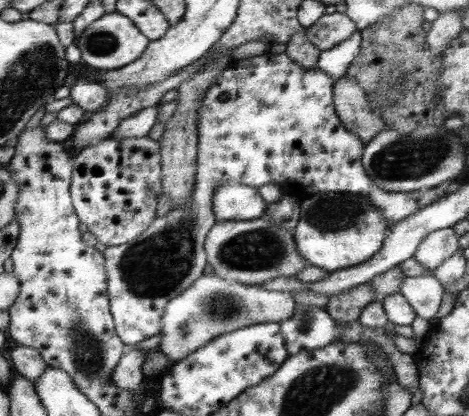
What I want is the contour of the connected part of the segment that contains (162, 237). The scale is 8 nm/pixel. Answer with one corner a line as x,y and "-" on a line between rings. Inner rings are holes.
266,51
263,54
252,56
249,58
239,59
232,61
228,67
221,71
220,75
216,77
214,83
207,87
206,94
203,95
202,102
200,102
198,109
198,165
195,169
195,186
192,190
192,196
186,204
178,206
178,208
170,209
168,214
155,218
151,222
151,226
140,234
137,238
131,242
127,242
116,246
107,246
102,252
104,260
107,261
107,294
110,296
110,312
112,319
115,324
115,333
123,344
127,347
137,347
146,343
151,343
154,339
158,338
160,331
162,331
162,317
164,315
164,306
175,298
178,294
182,294
192,282
196,282
203,275
204,267
206,267
206,252
203,250
204,242
206,241
207,233
213,226
215,226
215,213
213,211
213,196
215,195
216,188
224,182
238,182
244,185
252,187
260,187
266,183
273,183
278,185
281,194
288,194
293,196
296,200
302,201
308,196
320,194
323,192
333,193
348,193
351,195
364,195
367,199
372,201
372,205
375,205
379,209
380,213
383,213
384,221
387,221
388,229
392,228
392,225
396,225
402,220
406,220
408,216
416,214
416,211
427,207
430,203
434,204
440,197
447,195
446,191
442,191
443,185
439,185
436,188
420,189
418,191
408,191
408,193
398,193
382,191
380,187
375,184
375,180
366,172
366,169
362,164
363,155
363,142
356,134
348,131
339,119
339,116
335,114
333,103
332,103
332,79
328,74
320,71
316,66
312,66
311,69
306,69
300,64
297,64
295,60
292,60
289,56
284,53
274,55
270,51

